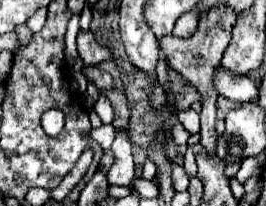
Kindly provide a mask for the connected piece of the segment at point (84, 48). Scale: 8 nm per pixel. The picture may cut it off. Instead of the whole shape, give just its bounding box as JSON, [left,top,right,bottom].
[77,30,111,66]

